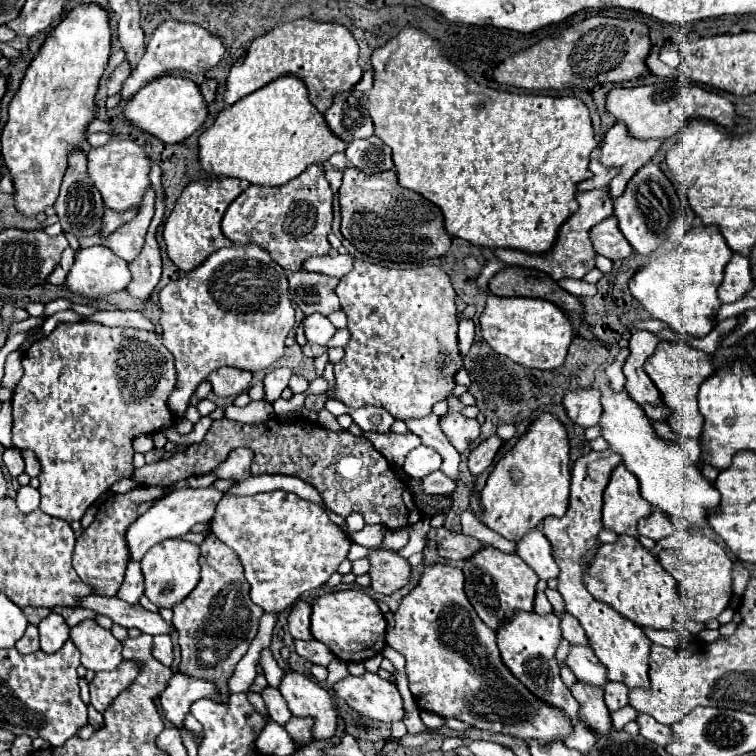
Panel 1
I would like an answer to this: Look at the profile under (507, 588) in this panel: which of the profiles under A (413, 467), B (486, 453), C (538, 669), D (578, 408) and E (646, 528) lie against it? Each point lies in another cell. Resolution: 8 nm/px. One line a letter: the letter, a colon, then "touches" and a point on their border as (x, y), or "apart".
A: apart
B: apart
C: touches (512, 616)
D: apart
E: apart

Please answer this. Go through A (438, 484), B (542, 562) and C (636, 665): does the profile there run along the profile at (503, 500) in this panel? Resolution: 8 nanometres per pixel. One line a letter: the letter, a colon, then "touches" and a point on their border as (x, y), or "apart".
A: apart
B: touches (528, 532)
C: touches (568, 498)

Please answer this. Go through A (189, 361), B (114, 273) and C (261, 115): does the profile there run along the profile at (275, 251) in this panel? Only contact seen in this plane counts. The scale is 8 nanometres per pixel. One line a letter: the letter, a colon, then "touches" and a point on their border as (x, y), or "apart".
A: touches (265, 250)
B: apart
C: touches (287, 181)

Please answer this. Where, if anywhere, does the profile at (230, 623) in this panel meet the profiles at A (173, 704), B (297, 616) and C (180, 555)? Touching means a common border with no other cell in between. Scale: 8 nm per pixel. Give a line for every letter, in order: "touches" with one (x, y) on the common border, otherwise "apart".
A: touches (203, 678)
B: apart
C: touches (198, 580)

